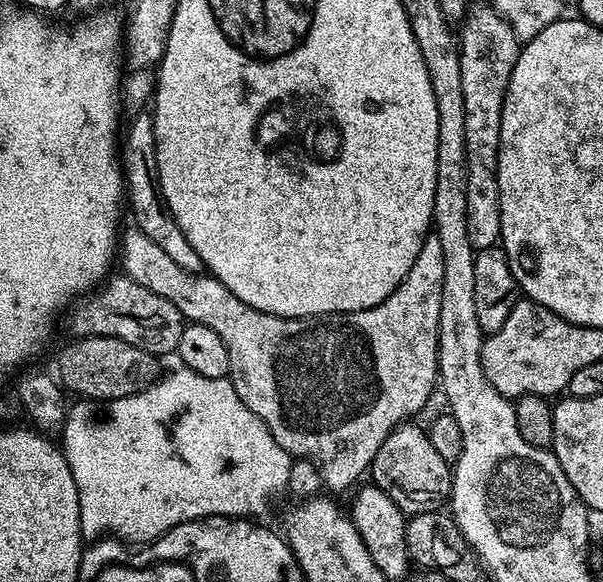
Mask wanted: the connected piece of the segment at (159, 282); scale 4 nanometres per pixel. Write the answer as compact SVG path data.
M130 227L127 233L125 230L121 234L120 265L121 261L121 272L125 276L140 283L140 287L148 287L156 295L168 299L168 303L172 303L179 309L187 322L212 327L212 331L216 331L216 335L220 335L220 339L224 339L230 356L230 377L236 387L236 395L240 395L240 399L244 399L244 403L249 409L266 424L268 431L272 431L276 443L280 443L280 447L284 447L284 451L289 453L291 458L313 461L317 465L322 476L323 486L327 490L331 489L331 491L329 490L331 494L342 493L349 485L357 486L363 480L363 478L361 479L362 473L364 477L372 459L376 459L376 451L380 451L380 443L384 443L384 439L388 439L388 435L392 435L392 431L397 425L417 418L414 416L429 403L430 396L436 393L436 382L439 380L440 298L444 296L444 247L441 246L437 235L427 236L425 243L420 247L420 255L416 255L416 263L412 263L412 271L408 271L408 275L404 275L400 287L396 287L396 291L392 291L392 295L388 295L388 299L384 299L380 303L376 303L376 307L368 307L364 311L325 313L319 317L277 317L260 311L256 307L248 307L248 303L244 303L244 299L236 299L236 295L232 295L232 291L228 291L228 287L224 287L224 283L220 283L216 278L205 272L193 273L180 267L180 263L174 262L165 251L160 251L160 247L156 247L156 243L152 243L152 239L148 239L148 235L137 227Z

